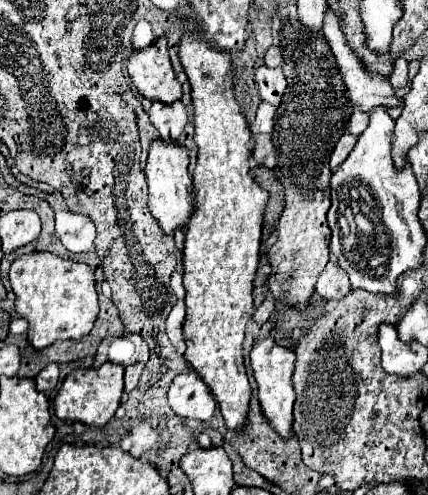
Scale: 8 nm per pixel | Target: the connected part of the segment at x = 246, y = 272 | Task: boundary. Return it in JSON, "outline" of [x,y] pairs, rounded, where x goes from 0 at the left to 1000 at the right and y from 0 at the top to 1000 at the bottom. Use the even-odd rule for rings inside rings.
{"outline":[[[430,73],[421,89],[421,125],[449,174],[453,206],[453,287],[463,291],[463,331],[453,339],[453,428],[435,453],[435,493],[430,493],[430,582],[435,582],[435,646],[430,646],[430,691],[435,727],[453,752],[477,768],[477,776],[500,796],[528,861],[537,869],[565,869],[579,848],[579,812],[589,804],[589,784],[570,747],[565,687],[570,663],[593,630],[589,610],[589,570],[598,537],[607,525],[607,481],[612,481],[612,432],[626,404],[626,388],[612,384],[584,360],[579,323],[584,303],[584,259],[575,238],[542,194],[542,129],[533,105],[509,105],[491,97],[486,85],[467,77]]]}

